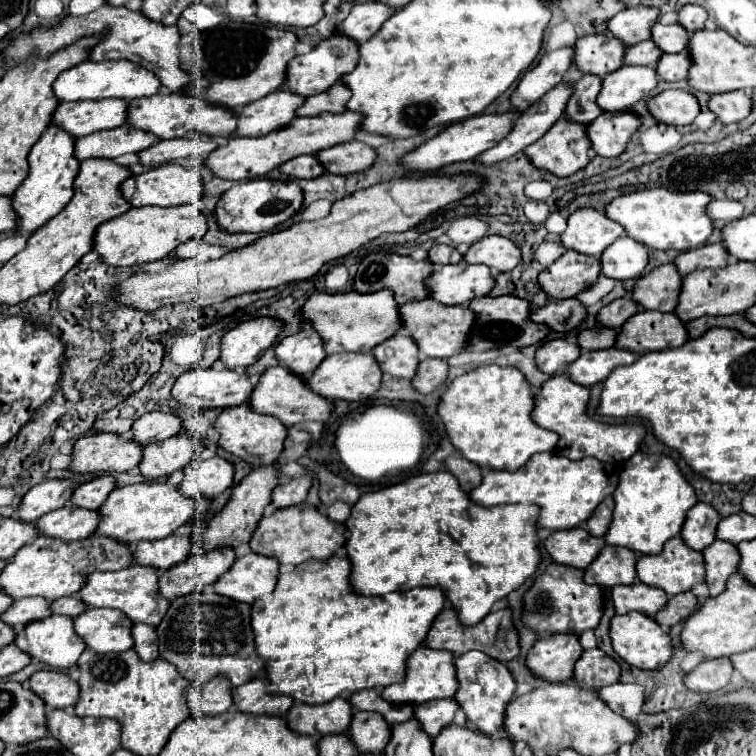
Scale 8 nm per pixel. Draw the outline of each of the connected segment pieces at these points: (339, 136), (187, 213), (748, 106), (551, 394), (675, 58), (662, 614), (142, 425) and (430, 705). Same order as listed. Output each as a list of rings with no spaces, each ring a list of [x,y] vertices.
[[[356,111],[324,113],[318,117],[296,117],[292,123],[288,123],[288,127],[280,131],[272,131],[262,137],[232,137],[228,145],[212,151],[212,157],[208,157],[206,165],[216,177],[222,177],[222,179],[238,181],[238,179],[264,177],[274,167],[280,167],[280,163],[286,163],[288,159],[294,159],[298,155],[316,154],[338,143],[352,141],[356,131],[360,129],[360,121],[362,121],[362,115]]]
[[[178,205],[178,207],[140,207],[130,209],[120,217],[114,217],[102,223],[94,237],[94,251],[102,257],[104,263],[112,267],[142,265],[168,257],[180,243],[186,243],[192,237],[202,237],[208,231],[204,213],[196,205]]]
[[[746,91],[712,95],[708,105],[710,105],[710,111],[714,111],[722,123],[738,123],[746,119],[754,109],[752,97]]]
[[[554,375],[550,377],[540,391],[534,395],[534,409],[532,419],[536,425],[554,431],[560,439],[556,443],[554,453],[568,457],[572,461],[580,461],[584,457],[596,457],[602,463],[624,463],[628,461],[636,451],[640,441],[644,439],[644,427],[642,425],[604,425],[600,421],[594,421],[586,415],[586,403],[588,403],[588,387],[572,383],[566,375]]]
[[[664,53],[660,57],[660,63],[656,65],[656,71],[660,79],[664,81],[682,81],[688,77],[688,69],[692,65],[690,53]]]
[[[690,591],[678,593],[678,595],[668,599],[668,603],[656,613],[654,621],[658,625],[672,627],[672,625],[680,623],[682,619],[686,619],[688,615],[692,615],[692,611],[696,611],[696,605],[698,605],[698,601],[696,601],[696,597]]]
[[[154,411],[154,413],[142,415],[132,425],[132,441],[146,447],[148,443],[156,443],[156,441],[164,441],[168,437],[174,437],[180,431],[182,431],[182,423],[176,415]]]
[[[436,699],[416,705],[412,719],[416,719],[420,729],[434,739],[446,725],[452,723],[456,711],[458,707],[452,703],[452,699]]]

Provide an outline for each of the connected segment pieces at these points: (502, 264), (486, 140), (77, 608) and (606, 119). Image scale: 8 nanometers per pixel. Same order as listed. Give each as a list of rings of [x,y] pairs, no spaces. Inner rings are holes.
[[[498,235],[476,241],[464,253],[466,263],[482,263],[490,267],[494,273],[512,271],[520,263],[520,259],[522,259],[520,249],[510,239],[498,237]]]
[[[508,109],[508,111],[500,111],[500,113],[490,113],[490,115],[486,115],[486,113],[484,115],[474,115],[472,119],[452,123],[442,133],[438,133],[434,139],[426,141],[422,147],[408,153],[404,157],[404,165],[406,165],[408,171],[440,171],[442,167],[446,167],[450,163],[474,159],[480,153],[484,153],[486,149],[498,145],[512,131],[518,117],[520,117],[520,113]]]
[[[74,595],[52,601],[52,613],[54,613],[54,615],[68,615],[68,617],[74,619],[76,615],[80,615],[80,613],[84,613],[84,611],[86,611],[84,603],[80,603],[80,599],[76,599]]]
[[[632,111],[602,113],[588,125],[592,149],[602,157],[618,157],[626,151],[630,137],[642,125],[640,117]]]

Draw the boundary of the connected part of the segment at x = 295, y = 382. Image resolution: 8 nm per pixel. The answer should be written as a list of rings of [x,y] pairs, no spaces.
[[[280,365],[270,367],[262,373],[260,383],[254,387],[254,391],[248,399],[248,405],[256,413],[276,417],[284,427],[290,427],[290,425],[302,423],[302,421],[328,421],[328,417],[334,409],[332,401],[316,395],[304,379],[296,379],[296,375],[292,375],[290,371],[284,371],[284,367],[280,367]]]

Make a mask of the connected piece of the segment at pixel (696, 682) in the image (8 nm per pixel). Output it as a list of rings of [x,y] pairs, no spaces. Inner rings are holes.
[[[728,657],[702,661],[694,671],[684,677],[684,685],[694,693],[714,693],[730,683],[732,663]]]

